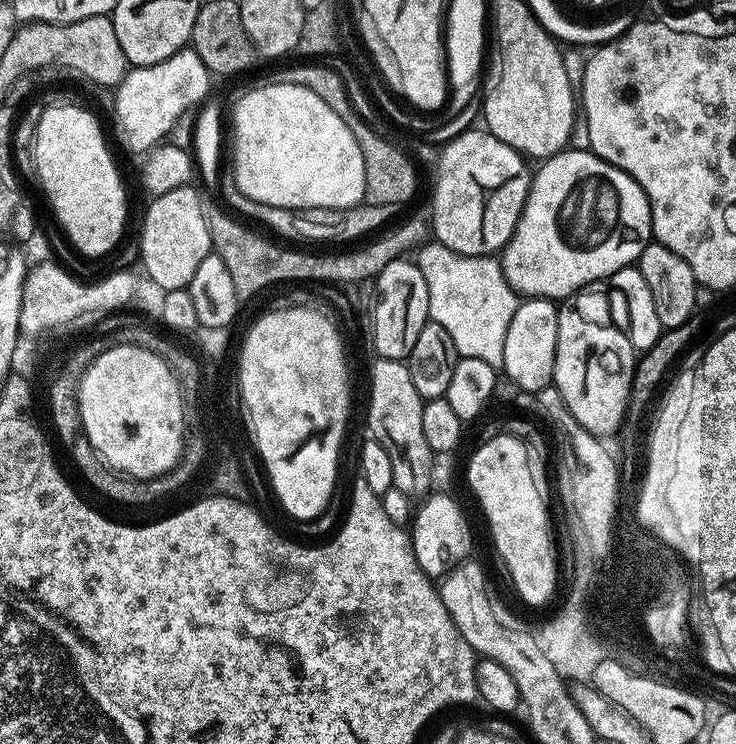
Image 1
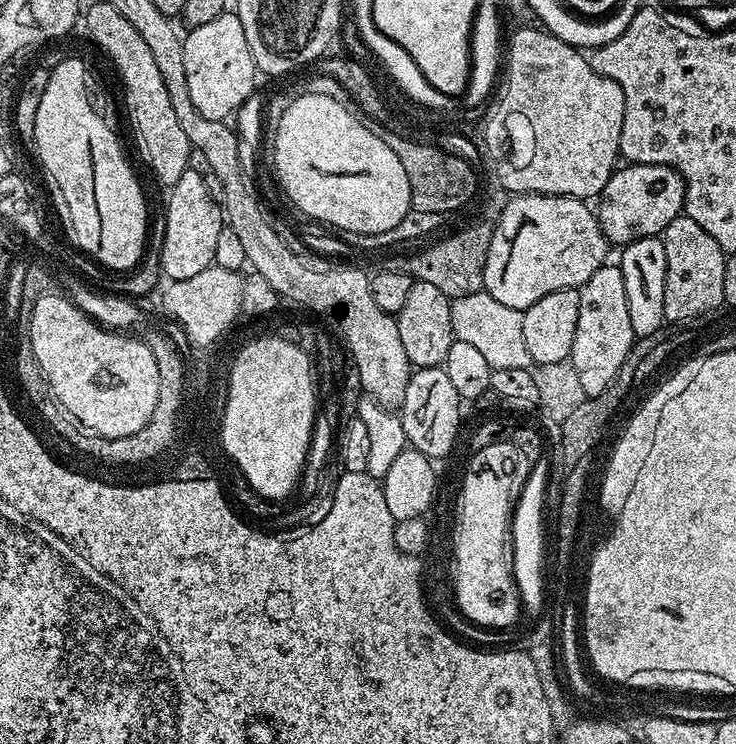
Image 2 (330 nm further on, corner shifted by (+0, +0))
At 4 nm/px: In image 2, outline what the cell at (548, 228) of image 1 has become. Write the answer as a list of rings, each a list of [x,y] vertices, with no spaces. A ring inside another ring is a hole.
[[[629,163],[613,172],[600,202],[598,219],[609,245],[623,246],[638,238],[660,236],[664,228],[684,211],[684,179],[675,168],[664,164]]]

